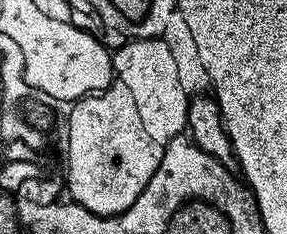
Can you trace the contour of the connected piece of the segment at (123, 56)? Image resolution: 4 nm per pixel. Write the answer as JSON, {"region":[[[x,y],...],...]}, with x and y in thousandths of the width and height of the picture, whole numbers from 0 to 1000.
{"region":[[[498,162],[429,192],[408,222],[401,214],[390,248],[397,321],[453,380],[498,543],[540,607],[585,620],[648,551],[662,432],[599,205],[568,171]]]}

